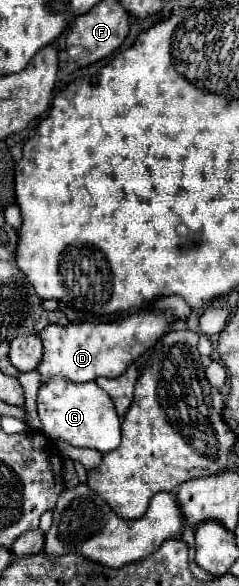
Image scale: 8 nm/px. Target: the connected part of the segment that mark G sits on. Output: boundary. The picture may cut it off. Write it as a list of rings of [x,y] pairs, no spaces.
[[[55,377],[39,389],[37,411],[43,425],[43,433],[53,441],[65,441],[73,447],[89,447],[99,453],[115,449],[121,441],[121,421],[115,413],[111,397],[95,383],[71,383]]]

